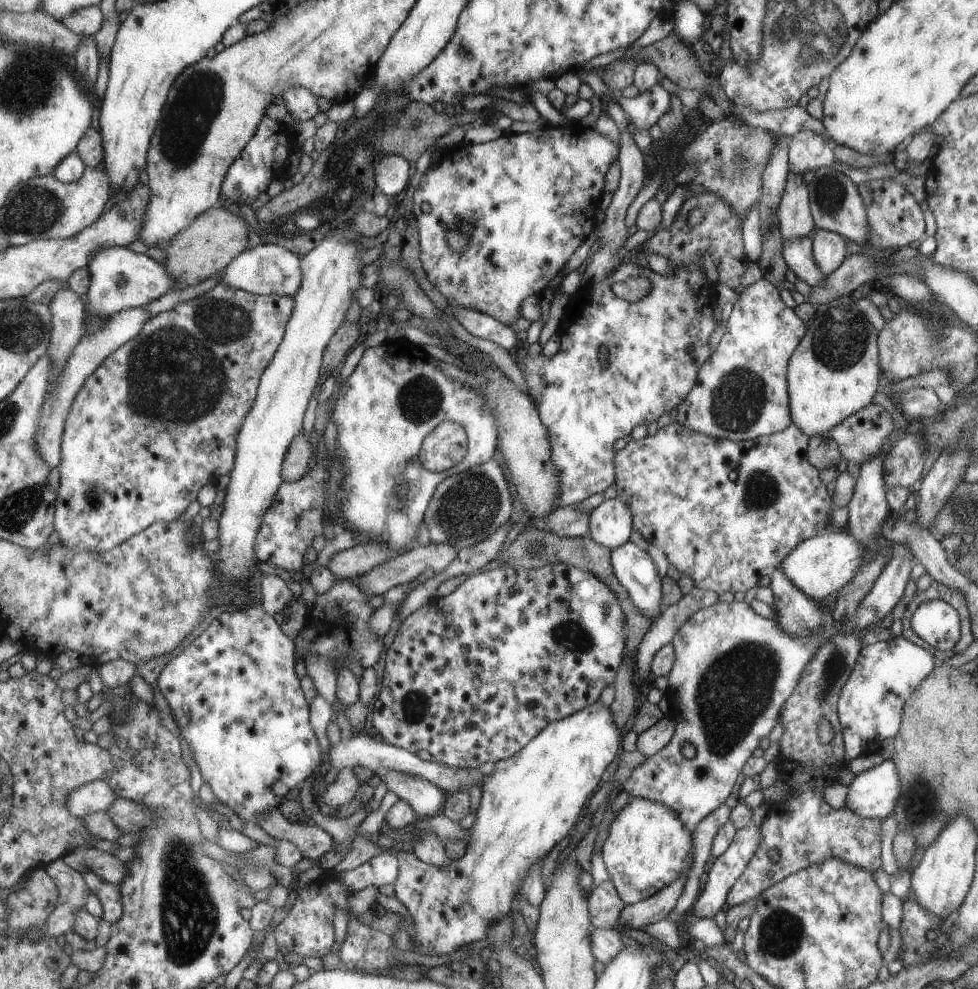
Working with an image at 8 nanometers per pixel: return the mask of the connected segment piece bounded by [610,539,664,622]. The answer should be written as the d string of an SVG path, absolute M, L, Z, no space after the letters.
M627 539L621 546L610 551L610 565L631 602L644 617L653 622L664 607L659 604L661 578L649 554Z

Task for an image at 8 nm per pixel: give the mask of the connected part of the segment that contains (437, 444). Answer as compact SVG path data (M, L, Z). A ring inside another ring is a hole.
M441 421L420 442L421 466L434 473L447 470L462 459L466 446L464 428L457 422Z

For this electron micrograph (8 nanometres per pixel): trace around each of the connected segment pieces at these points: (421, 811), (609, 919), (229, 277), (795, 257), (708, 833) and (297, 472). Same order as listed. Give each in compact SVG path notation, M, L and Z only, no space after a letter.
M383 768L374 774L385 784L386 790L393 792L395 798L409 803L416 811L417 819L441 814L444 792L428 780L414 774Z
M608 880L590 891L587 892L587 900L593 926L598 929L611 929L625 905L617 894L616 887Z
M264 243L241 251L221 271L223 271L223 275L218 280L219 283L239 287L256 295L277 295L280 297L292 297L299 288L302 277L300 257L283 247Z
M812 237L789 239L782 242L782 257L786 268L792 270L809 286L820 285L827 275L824 275L812 257Z
M722 802L715 810L704 816L692 830L693 866L691 875L697 879L703 876L703 865L710 855L714 834L729 820L732 804Z
M301 432L297 433L288 444L288 450L284 454L283 466L280 470L282 482L299 480L306 473L309 466L309 442Z

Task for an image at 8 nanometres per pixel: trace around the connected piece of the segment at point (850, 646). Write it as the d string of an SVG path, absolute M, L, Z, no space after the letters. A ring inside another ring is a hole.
M865 629L860 631L849 631L845 633L833 633L831 641L825 641L823 648L814 652L813 658L804 666L803 673L797 681L796 688L789 694L780 710L780 722L782 735L777 741L779 754L774 762L779 770L778 780L785 784L789 790L779 802L768 805L764 812L762 822L758 826L760 841L753 856L745 865L739 878L731 885L726 896L726 903L732 907L747 899L753 899L768 886L775 885L777 881L784 879L791 873L796 873L799 869L804 869L809 865L817 865L828 859L837 859L842 863L853 865L863 870L879 870L879 824L881 819L861 819L853 810L847 810L845 805L841 809L833 809L826 803L822 794L823 788L829 784L835 784L835 776L840 768L848 768L844 762L844 741L842 738L842 728L838 714L838 698L842 687L856 666L857 657L860 656L861 649L864 648L862 639ZM821 720L828 722L833 732L833 738L826 744L822 744L817 737L817 728ZM777 850L778 860L771 862L767 851Z

